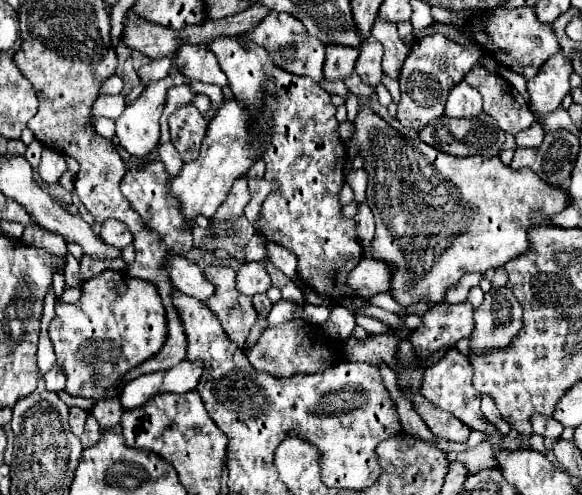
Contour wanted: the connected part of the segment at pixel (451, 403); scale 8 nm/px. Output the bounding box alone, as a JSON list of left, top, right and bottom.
[420,349,502,445]

